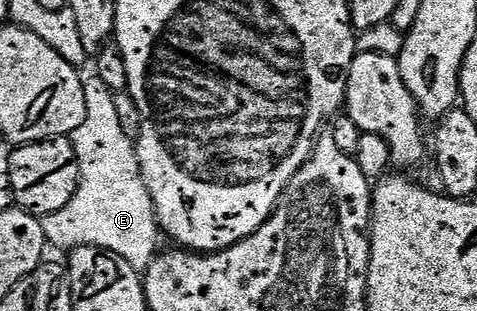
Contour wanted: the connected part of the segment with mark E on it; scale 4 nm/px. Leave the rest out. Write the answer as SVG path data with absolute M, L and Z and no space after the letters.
M96 76L87 77L82 87L86 115L80 128L76 128L72 135L74 151L78 157L78 187L72 200L68 200L64 208L42 218L44 236L53 249L55 246L58 250L69 252L76 248L95 246L128 260L128 264L132 264L134 270L144 272L152 264L155 254L159 253L160 227L152 204L152 196L140 172L138 147L135 139L129 138L121 128L120 119L116 113L115 91L110 90L108 84L104 84L104 80Z

